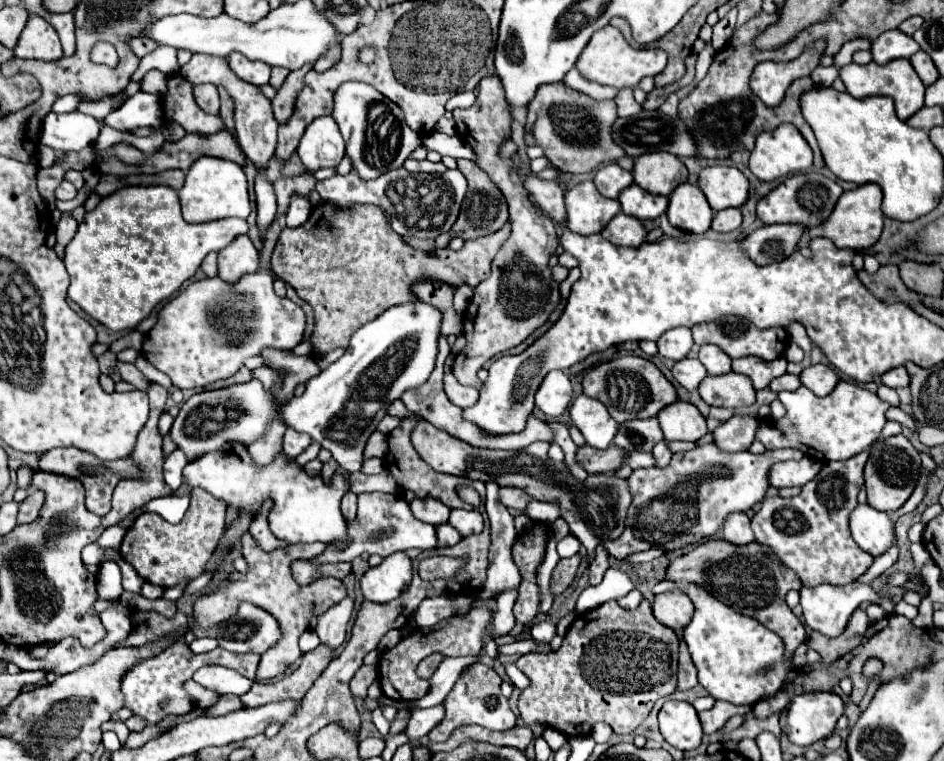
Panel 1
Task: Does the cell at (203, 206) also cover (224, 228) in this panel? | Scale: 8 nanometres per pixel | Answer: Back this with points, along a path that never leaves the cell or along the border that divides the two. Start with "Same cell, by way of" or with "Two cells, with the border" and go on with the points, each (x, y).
Two cells, with the border (178, 192), (181, 205), (181, 214), (183, 220), (186, 221), (186, 223), (206, 224), (210, 221), (216, 221), (232, 217), (246, 219)

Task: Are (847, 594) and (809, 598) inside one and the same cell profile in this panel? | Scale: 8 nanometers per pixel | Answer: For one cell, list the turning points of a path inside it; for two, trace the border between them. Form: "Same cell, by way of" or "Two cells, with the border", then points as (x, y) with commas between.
Same cell, by way of (826, 603)

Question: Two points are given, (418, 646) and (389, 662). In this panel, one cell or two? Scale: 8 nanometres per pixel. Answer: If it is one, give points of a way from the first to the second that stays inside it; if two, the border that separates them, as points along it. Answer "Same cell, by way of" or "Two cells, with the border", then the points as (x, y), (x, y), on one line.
Same cell, by way of (403, 661)

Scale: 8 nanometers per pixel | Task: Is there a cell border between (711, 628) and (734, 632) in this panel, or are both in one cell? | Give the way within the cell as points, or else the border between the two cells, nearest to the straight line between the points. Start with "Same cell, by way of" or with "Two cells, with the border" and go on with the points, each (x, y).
Same cell, by way of (723, 627)

